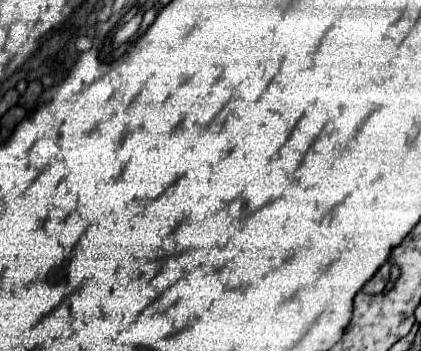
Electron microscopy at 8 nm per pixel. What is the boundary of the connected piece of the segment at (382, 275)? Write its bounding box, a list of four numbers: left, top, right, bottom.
[363,262,391,294]

